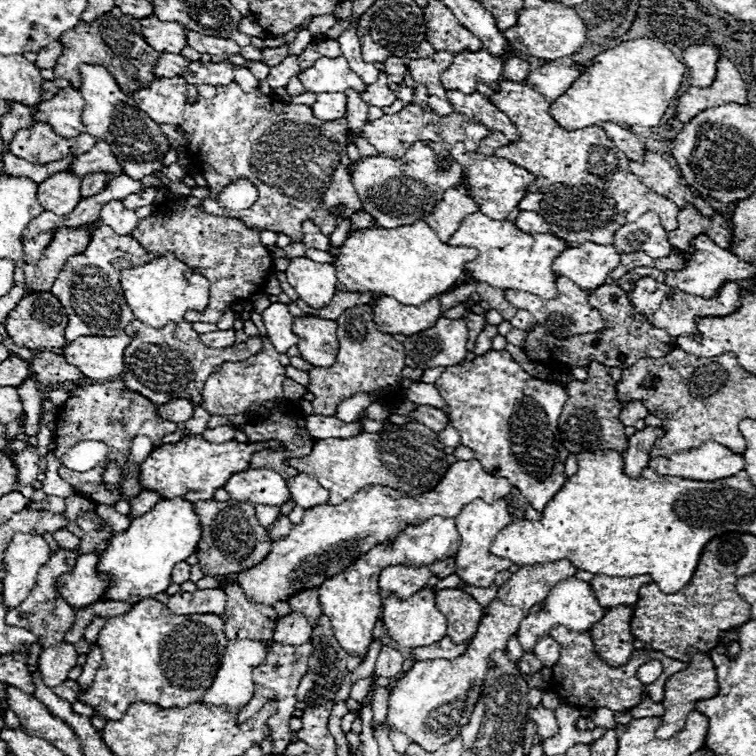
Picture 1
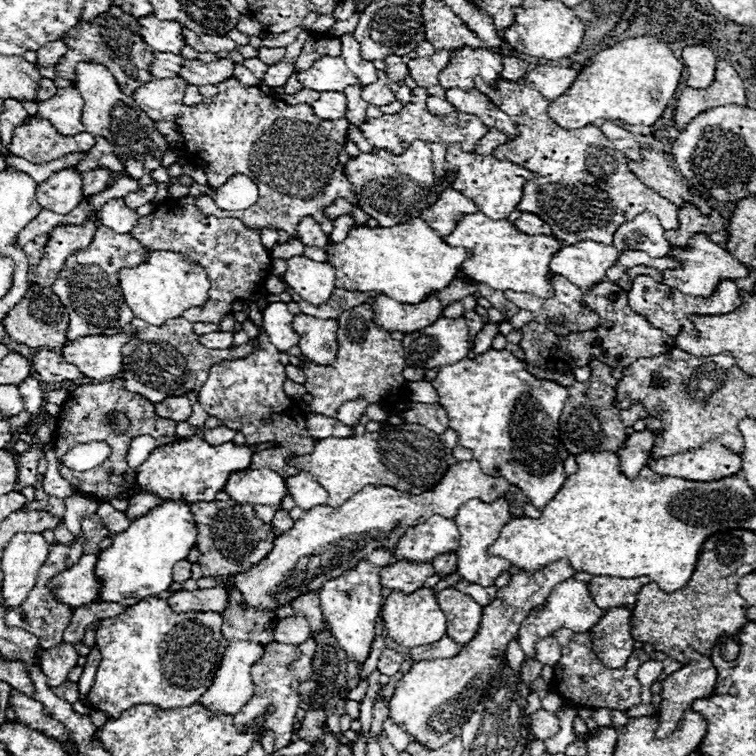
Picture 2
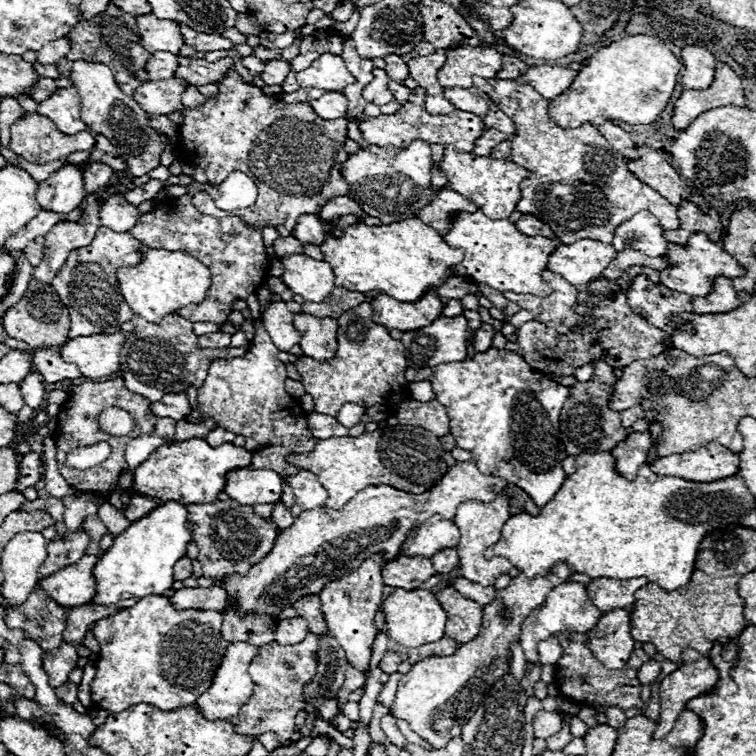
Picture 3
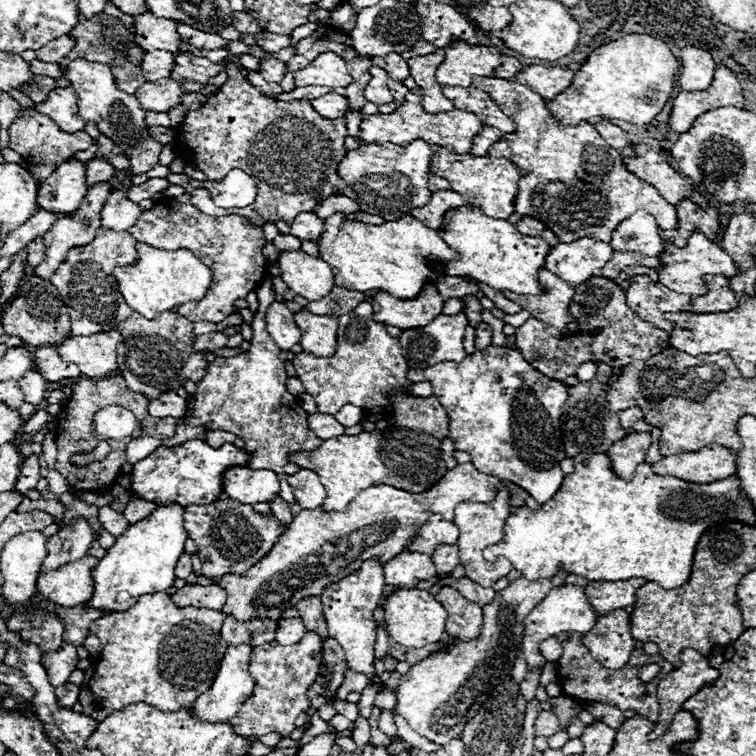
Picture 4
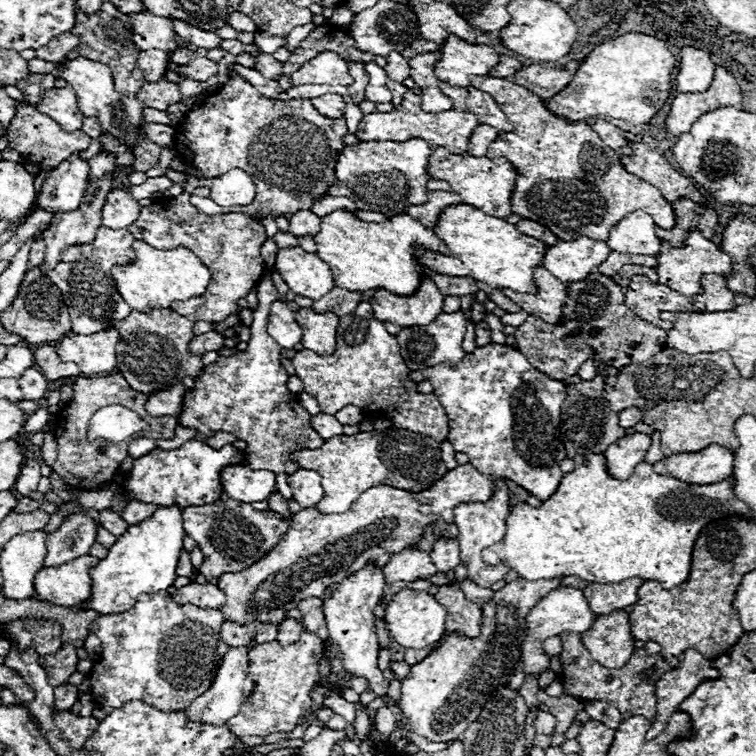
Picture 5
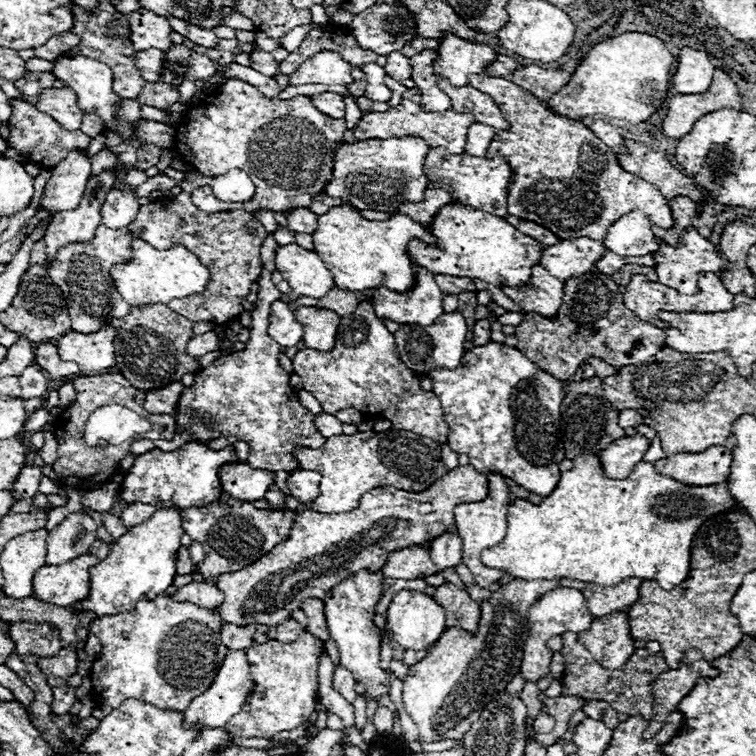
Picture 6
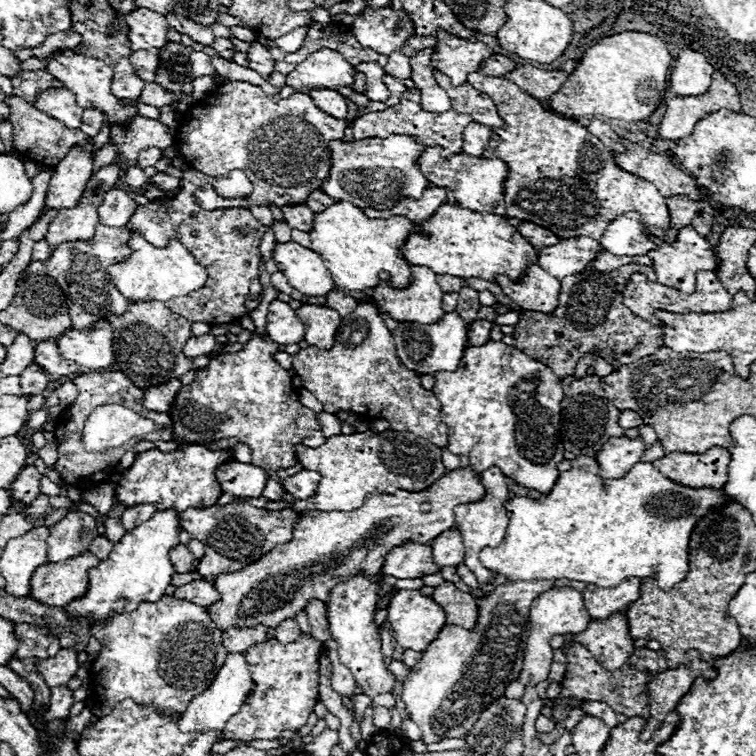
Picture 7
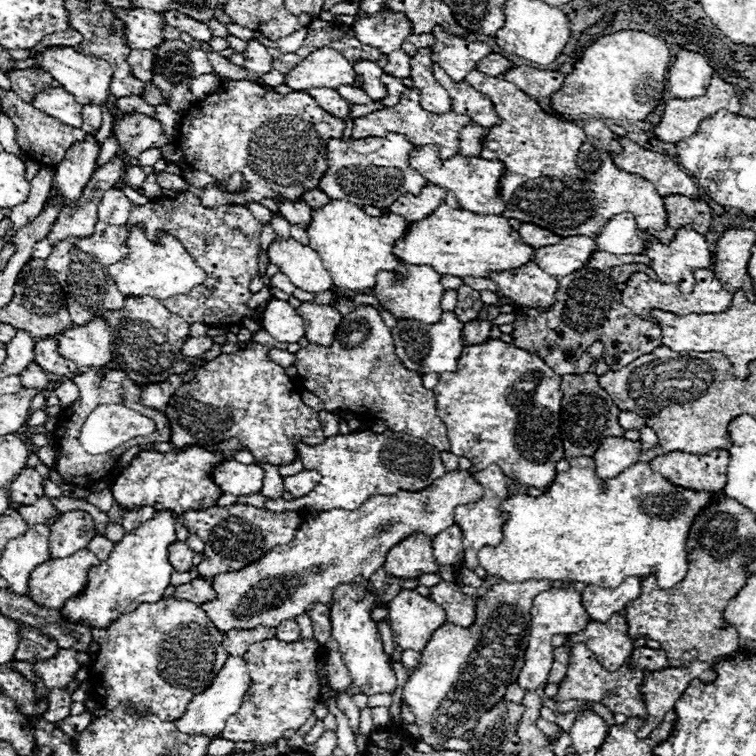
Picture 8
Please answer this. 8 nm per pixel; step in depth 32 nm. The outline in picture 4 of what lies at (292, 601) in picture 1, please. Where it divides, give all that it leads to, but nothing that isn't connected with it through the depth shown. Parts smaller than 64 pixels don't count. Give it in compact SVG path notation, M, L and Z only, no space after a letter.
M308 596L308 598L300 600L294 608L300 612L300 618L304 620L304 624L310 632L316 632L320 638L328 636L326 620L322 614L322 604L320 604L318 596Z

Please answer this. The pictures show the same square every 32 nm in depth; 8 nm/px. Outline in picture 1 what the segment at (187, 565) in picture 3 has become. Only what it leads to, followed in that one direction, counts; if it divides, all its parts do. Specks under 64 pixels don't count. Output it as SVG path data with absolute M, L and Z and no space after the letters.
M186 562L176 564L176 566L174 566L174 570L172 570L170 580L172 580L174 584L182 584L182 582L186 582L188 578L190 578L190 566L188 566Z

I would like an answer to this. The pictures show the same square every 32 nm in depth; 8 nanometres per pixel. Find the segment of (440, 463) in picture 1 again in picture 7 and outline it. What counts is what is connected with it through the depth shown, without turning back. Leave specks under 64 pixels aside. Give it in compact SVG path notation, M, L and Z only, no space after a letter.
M368 430L350 436L340 434L328 438L320 448L308 448L298 444L296 458L302 464L302 468L316 470L322 476L316 496L312 496L310 500L298 500L292 506L292 510L296 512L354 510L362 504L366 494L382 486L382 482L388 478L388 472L394 470L392 468L394 464L402 464L402 490L408 492L426 490L430 484L434 484L448 472L442 464L440 448L436 444L430 444L430 440L414 436L410 432L396 432L396 430L386 432Z

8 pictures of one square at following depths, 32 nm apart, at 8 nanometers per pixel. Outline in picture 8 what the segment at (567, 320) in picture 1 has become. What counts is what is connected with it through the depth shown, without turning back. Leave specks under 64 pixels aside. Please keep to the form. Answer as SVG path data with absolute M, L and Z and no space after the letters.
M530 262L522 272L516 272L514 276L510 272L498 272L498 276L490 276L500 292L514 300L516 306L526 308L550 308L556 304L556 290L558 280L544 272L538 264Z

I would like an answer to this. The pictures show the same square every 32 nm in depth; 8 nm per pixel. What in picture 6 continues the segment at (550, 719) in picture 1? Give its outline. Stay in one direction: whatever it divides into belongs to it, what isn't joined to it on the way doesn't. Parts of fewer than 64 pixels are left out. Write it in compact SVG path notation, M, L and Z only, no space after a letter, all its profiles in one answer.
M540 712L534 720L534 730L536 732L550 732L554 728L554 718L546 712Z

